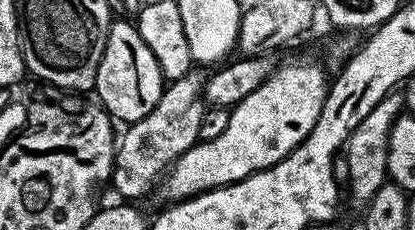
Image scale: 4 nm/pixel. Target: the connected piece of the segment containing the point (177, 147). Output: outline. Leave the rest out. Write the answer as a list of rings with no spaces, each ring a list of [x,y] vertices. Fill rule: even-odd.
[[[192,70],[184,78],[165,85],[160,102],[144,118],[129,125],[126,133],[121,133],[120,143],[116,148],[116,163],[112,185],[126,202],[138,202],[138,199],[157,185],[170,171],[179,158],[198,143],[200,122],[208,107],[204,99],[204,76],[201,71]]]

